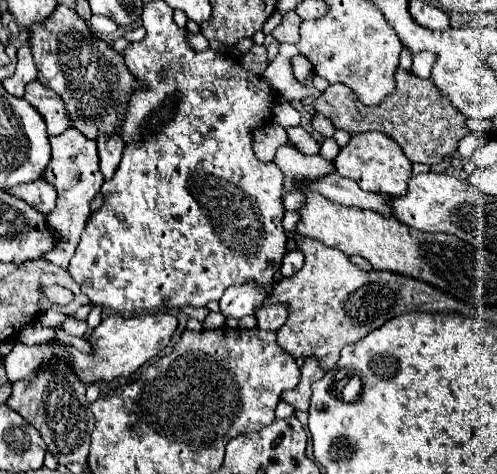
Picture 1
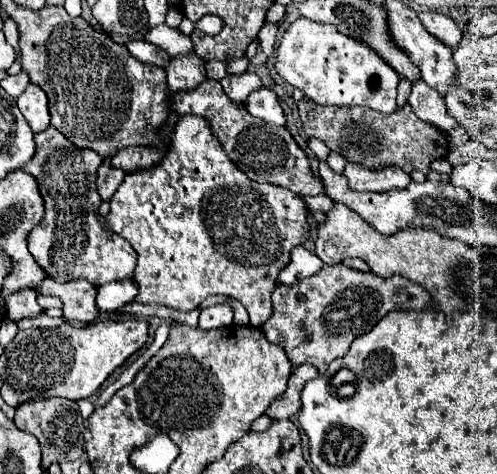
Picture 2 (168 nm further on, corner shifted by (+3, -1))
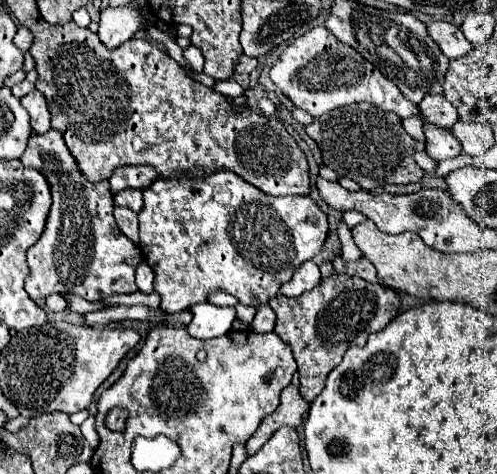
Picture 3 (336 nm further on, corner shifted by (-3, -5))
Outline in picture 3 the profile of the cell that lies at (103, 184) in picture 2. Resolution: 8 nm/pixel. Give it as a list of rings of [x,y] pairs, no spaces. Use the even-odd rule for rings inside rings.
[[[125,189],[123,193],[117,193],[113,199],[115,199],[115,205],[127,207],[135,213],[139,213],[139,209],[143,207],[143,193],[137,189]]]

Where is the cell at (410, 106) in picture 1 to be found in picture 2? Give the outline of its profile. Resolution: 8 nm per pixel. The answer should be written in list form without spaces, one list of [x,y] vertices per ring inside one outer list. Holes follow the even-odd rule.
[[[303,97],[299,101],[299,115],[303,123],[303,131],[309,137],[323,139],[329,149],[347,157],[347,161],[361,163],[371,169],[381,169],[383,165],[397,165],[405,173],[423,171],[425,175],[431,171],[433,159],[443,159],[449,151],[449,137],[443,129],[421,121],[409,103],[397,107],[393,113],[369,113],[363,107],[337,107],[337,105],[317,105]]]

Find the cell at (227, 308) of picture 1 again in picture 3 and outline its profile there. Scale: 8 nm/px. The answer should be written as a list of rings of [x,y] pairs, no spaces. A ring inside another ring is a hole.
[[[199,303],[191,307],[193,321],[187,325],[187,333],[195,339],[207,341],[229,333],[235,319],[235,307],[217,307],[211,303]]]

